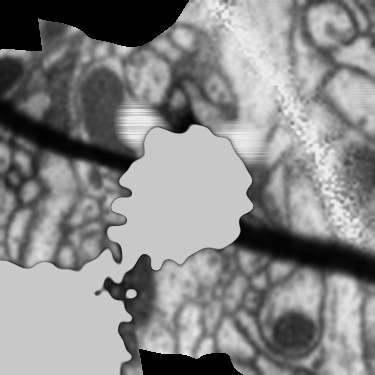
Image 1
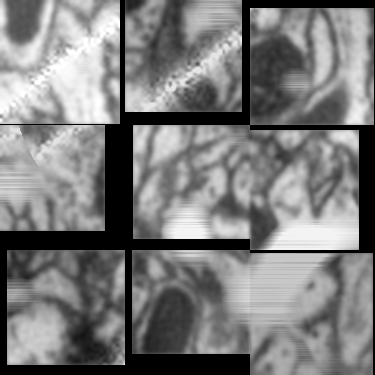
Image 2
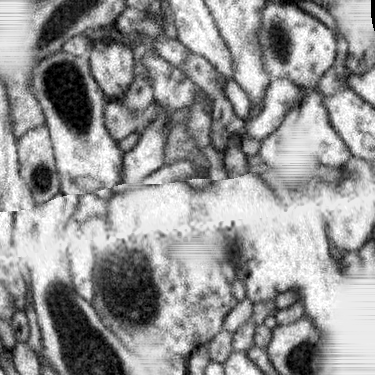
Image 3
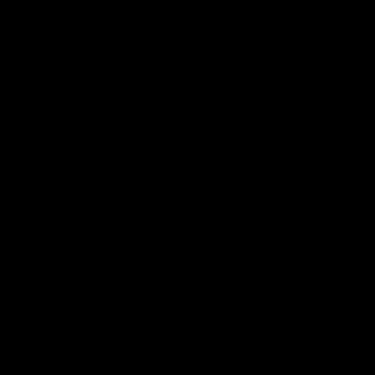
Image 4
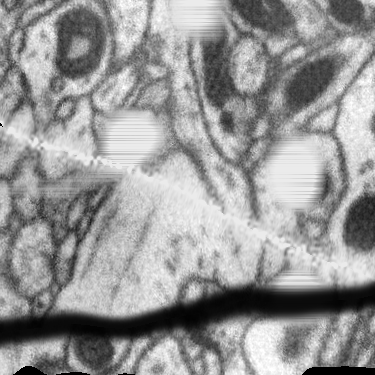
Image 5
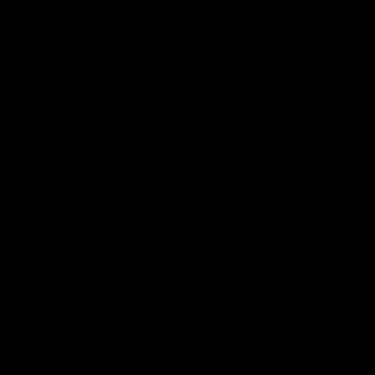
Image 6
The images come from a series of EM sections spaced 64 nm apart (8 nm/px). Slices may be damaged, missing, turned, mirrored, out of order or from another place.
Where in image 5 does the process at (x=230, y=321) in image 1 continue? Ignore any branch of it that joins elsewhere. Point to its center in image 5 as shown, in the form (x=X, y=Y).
(x=162, y=371)

